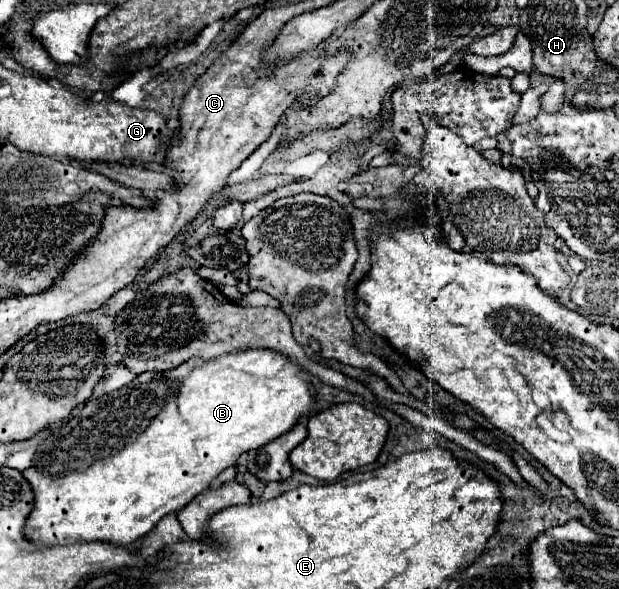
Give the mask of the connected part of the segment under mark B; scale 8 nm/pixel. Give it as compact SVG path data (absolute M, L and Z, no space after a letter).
M242 350L236 354L228 354L222 358L214 360L200 360L200 358L190 358L188 362L180 364L180 368L172 368L170 372L144 372L136 376L130 384L104 394L100 398L94 398L84 404L84 408L78 408L72 412L70 420L60 426L58 432L50 434L36 450L34 454L34 464L22 472L22 476L28 480L32 492L34 492L34 506L32 512L28 514L28 524L24 526L24 538L32 540L38 546L66 546L74 542L108 542L116 546L128 546L136 542L138 538L146 536L162 516L180 512L196 494L206 490L210 482L228 466L234 466L236 460L240 458L242 452L262 448L276 436L286 434L296 420L304 418L306 414L312 412L314 406L314 394L310 394L310 384L300 376L304 370L290 362L286 356L274 352L274 350Z

